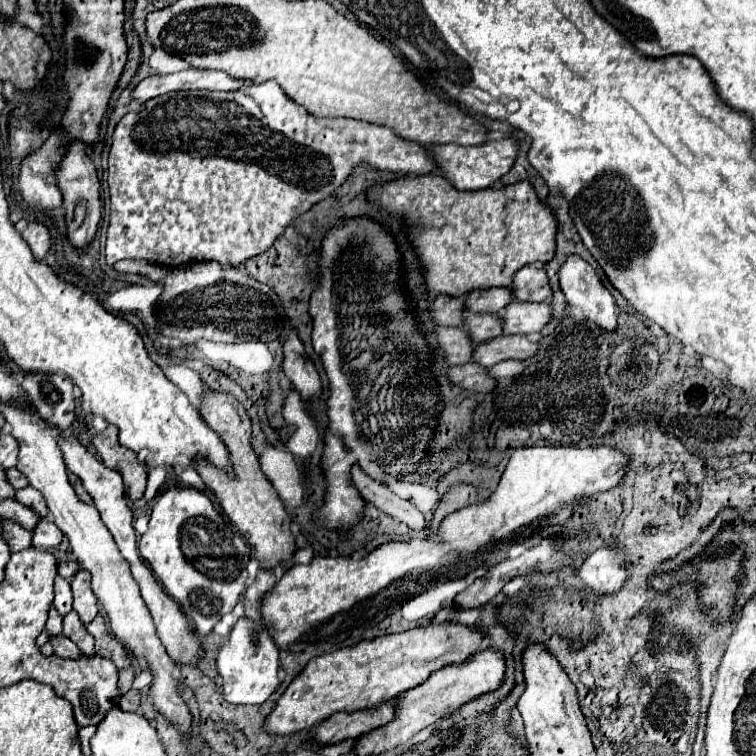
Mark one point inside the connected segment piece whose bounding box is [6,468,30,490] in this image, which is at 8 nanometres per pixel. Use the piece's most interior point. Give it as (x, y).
(18, 480)

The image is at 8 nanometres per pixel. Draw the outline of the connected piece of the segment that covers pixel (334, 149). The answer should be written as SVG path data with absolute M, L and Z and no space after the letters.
M268 80L264 84L250 84L244 90L236 92L206 92L206 90L182 90L182 92L170 92L158 98L152 98L150 102L144 102L136 106L138 110L128 112L114 130L114 142L110 148L108 158L108 188L110 188L110 224L108 224L108 238L106 238L106 262L114 266L118 260L124 258L144 258L160 266L188 266L192 262L208 262L216 260L224 266L238 266L248 258L254 258L256 254L268 250L272 242L286 230L286 226L298 216L308 212L316 202L330 196L336 188L344 184L348 174L354 166L360 162L368 162L378 170L392 170L392 172L412 172L412 174L430 174L438 166L428 156L426 148L416 142L406 142L398 134L394 134L390 128L374 126L360 120L350 118L316 118L308 114L302 106L292 102L282 88Z

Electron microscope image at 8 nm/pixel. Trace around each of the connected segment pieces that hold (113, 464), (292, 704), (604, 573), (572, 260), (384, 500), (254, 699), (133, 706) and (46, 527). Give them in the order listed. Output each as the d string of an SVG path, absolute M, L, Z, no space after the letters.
M110 424L104 432L100 432L92 440L92 446L94 446L96 454L100 456L100 460L104 462L104 466L114 468L116 472L122 474L126 496L130 500L142 498L142 494L146 490L148 470L140 466L140 462L138 462L138 458L134 458L132 450L118 444L118 428Z
M450 609L440 610L428 626L380 636L376 640L362 640L356 646L312 658L304 672L296 676L280 696L276 708L268 714L266 732L286 736L306 730L334 712L354 712L364 710L366 706L372 708L386 698L396 698L398 694L420 686L432 672L468 660L480 650L484 634L478 628L451 620Z
M604 546L584 560L578 570L578 578L584 580L588 590L598 594L612 594L620 590L626 580L626 568L622 562L622 550L616 550L616 546Z
M568 256L560 270L560 286L568 304L580 308L584 316L592 320L600 330L618 330L616 302L586 260L580 256Z
M358 466L352 468L352 480L354 480L356 488L360 490L360 494L364 496L364 500L374 504L386 516L392 516L392 518L400 520L402 524L406 524L412 530L424 530L428 526L426 518L416 508L412 508L410 502L398 498L384 484L378 484L372 478L368 478Z
M246 618L238 620L238 624L234 626L234 630L232 630L232 634L230 634L230 642L228 642L226 646L222 646L220 656L218 656L218 660L216 660L218 674L220 674L222 680L224 680L224 684L222 684L222 688L224 688L224 698L226 698L228 702L232 702L232 704L262 704L262 702L268 700L268 696L270 696L270 694L276 690L276 686L280 684L280 680L278 680L278 666L280 666L280 664L278 664L278 648L274 646L274 642L272 642L272 638L270 638L270 634L268 634L266 630L260 632L260 642L254 644L254 642L252 642L254 632L256 632L256 624L254 624L254 622L250 622L250 620L246 620Z
M130 690L122 696L120 700L120 708L122 710L128 710L128 712L136 712L140 706L140 692L138 690Z
M40 520L36 532L34 532L34 540L32 546L34 548L56 548L62 542L62 532L58 530L58 526L52 520Z

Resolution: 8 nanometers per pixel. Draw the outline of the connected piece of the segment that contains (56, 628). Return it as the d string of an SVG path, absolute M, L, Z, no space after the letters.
M50 608L50 616L48 616L48 622L46 622L46 630L52 632L52 634L60 634L62 632L62 616Z

